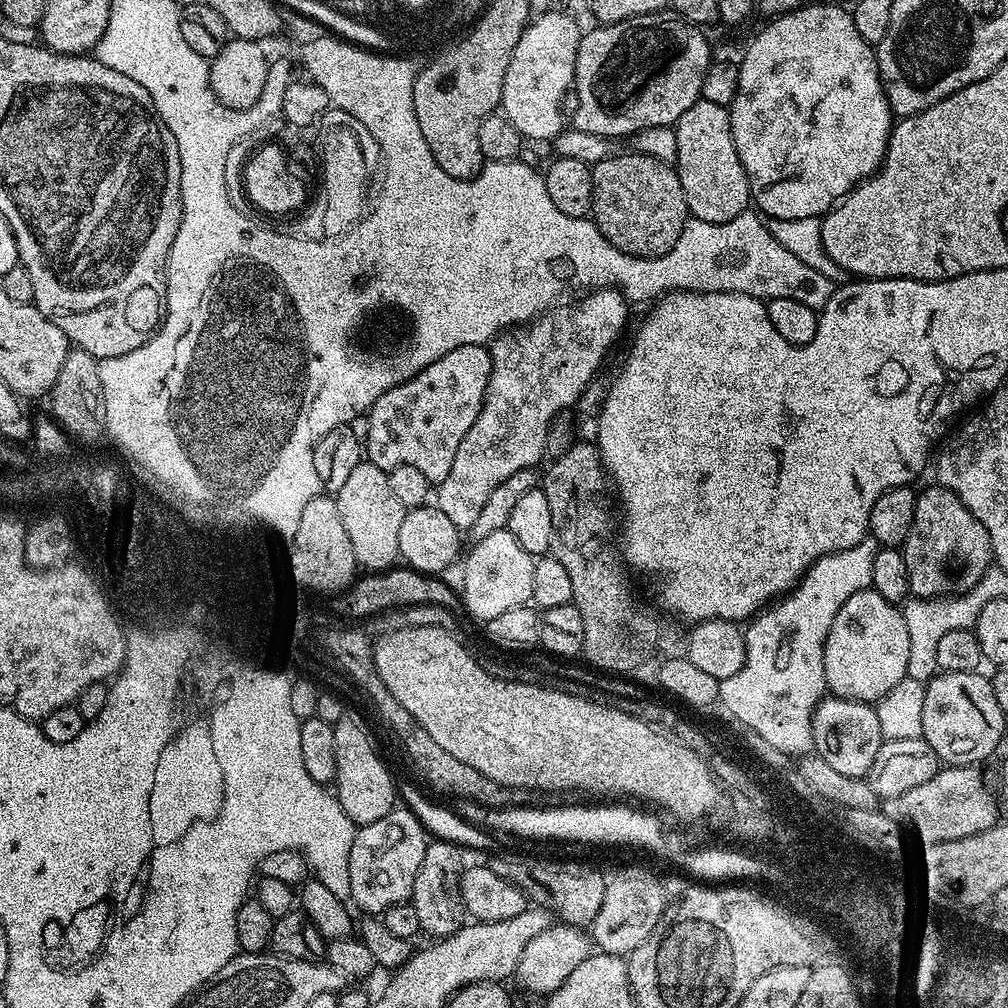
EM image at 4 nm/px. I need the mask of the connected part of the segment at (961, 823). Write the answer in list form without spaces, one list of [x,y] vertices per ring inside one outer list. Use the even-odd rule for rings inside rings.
[[[976,766],[941,767],[930,782],[922,782],[922,786],[914,786],[914,790],[906,790],[898,798],[883,801],[882,811],[905,829],[913,828],[924,846],[982,834],[998,823],[1002,808],[997,793],[988,789],[980,770]]]

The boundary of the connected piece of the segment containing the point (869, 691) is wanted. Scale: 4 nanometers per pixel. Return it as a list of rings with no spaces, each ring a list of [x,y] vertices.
[[[868,587],[850,596],[834,614],[824,643],[824,682],[827,691],[844,700],[879,702],[907,677],[909,631],[903,611]]]

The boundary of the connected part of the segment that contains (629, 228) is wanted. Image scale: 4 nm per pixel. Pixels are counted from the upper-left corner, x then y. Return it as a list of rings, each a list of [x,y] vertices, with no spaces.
[[[637,150],[631,152],[629,156],[609,154],[597,164],[591,165],[594,198],[590,216],[596,230],[627,256],[661,256],[666,254],[666,250],[670,250],[670,246],[674,246],[674,242],[678,242],[685,222],[690,219],[682,182],[673,165]]]

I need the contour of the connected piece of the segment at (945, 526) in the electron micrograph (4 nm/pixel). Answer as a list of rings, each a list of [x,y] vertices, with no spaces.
[[[933,486],[917,495],[914,506],[914,522],[910,526],[910,534],[902,546],[906,558],[906,570],[910,573],[909,593],[923,600],[933,600],[938,596],[959,596],[968,591],[993,563],[990,534],[986,534],[986,526],[966,510],[962,498],[951,492],[949,488]]]

